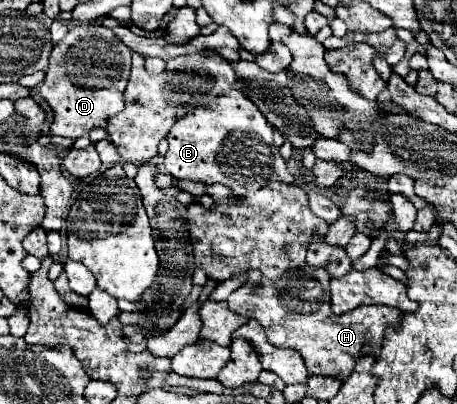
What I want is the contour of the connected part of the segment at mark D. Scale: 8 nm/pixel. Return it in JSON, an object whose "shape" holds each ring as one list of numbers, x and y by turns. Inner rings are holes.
{"shape":[[72,25,66,37,52,49,46,79,40,89,40,95,54,111,54,121,50,125,52,135,78,139,94,127,106,127,108,117,120,113,124,109,124,89,130,75,130,57,132,49,128,49,104,25],[108,65,118,65,118,69]]}

